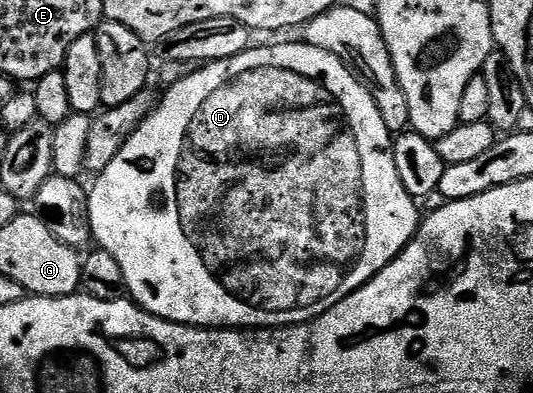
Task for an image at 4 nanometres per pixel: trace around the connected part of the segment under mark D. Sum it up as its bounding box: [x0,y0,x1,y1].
[88,42,419,330]

